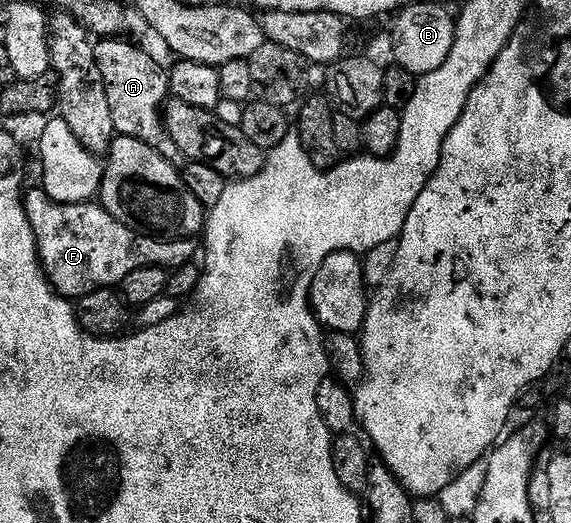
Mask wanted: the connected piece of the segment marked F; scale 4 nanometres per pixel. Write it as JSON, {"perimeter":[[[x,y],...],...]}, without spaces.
{"perimeter":[[[38,189],[38,191],[27,190],[24,195],[24,206],[26,209],[26,216],[28,221],[32,225],[34,230],[34,236],[36,237],[36,245],[38,246],[38,259],[42,262],[42,270],[46,273],[46,280],[50,283],[50,286],[62,296],[63,299],[71,301],[77,301],[82,296],[92,293],[93,291],[100,291],[103,289],[114,289],[122,284],[124,277],[128,277],[128,273],[132,273],[136,269],[141,267],[165,267],[167,269],[173,269],[176,267],[183,267],[184,264],[191,262],[195,258],[194,254],[199,254],[200,247],[194,239],[176,239],[171,238],[169,241],[163,241],[161,238],[153,235],[143,235],[140,231],[133,231],[131,227],[125,227],[120,221],[116,221],[116,217],[112,217],[106,211],[106,208],[99,205],[97,202],[91,201],[89,203],[58,203],[51,196],[47,195],[45,190]]]}

